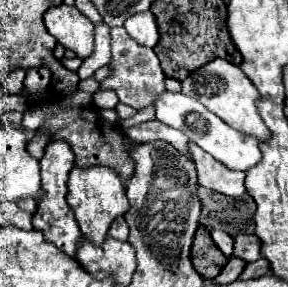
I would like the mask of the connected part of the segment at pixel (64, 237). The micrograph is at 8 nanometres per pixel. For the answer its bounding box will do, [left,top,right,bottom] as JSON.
[32,140,82,258]

